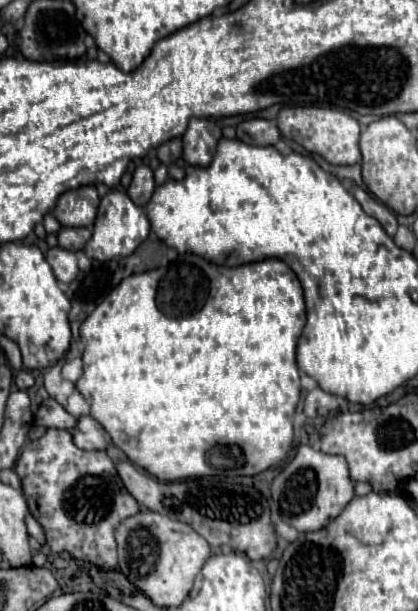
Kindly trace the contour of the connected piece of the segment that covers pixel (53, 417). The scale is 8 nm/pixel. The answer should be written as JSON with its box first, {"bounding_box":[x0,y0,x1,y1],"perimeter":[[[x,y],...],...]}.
{"bounding_box":[36,398,76,430],"perimeter":[[[48,398],[40,404],[36,412],[36,424],[44,428],[60,428],[60,430],[72,430],[76,426],[76,418],[68,414],[54,398]]]}

